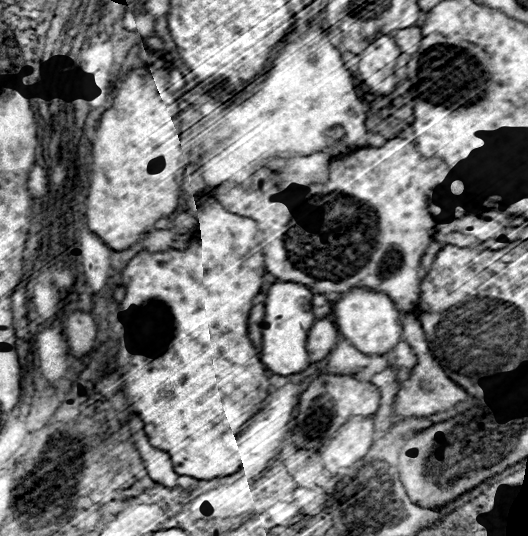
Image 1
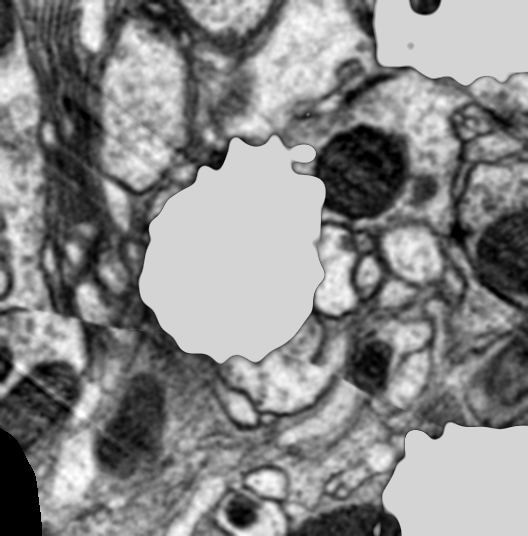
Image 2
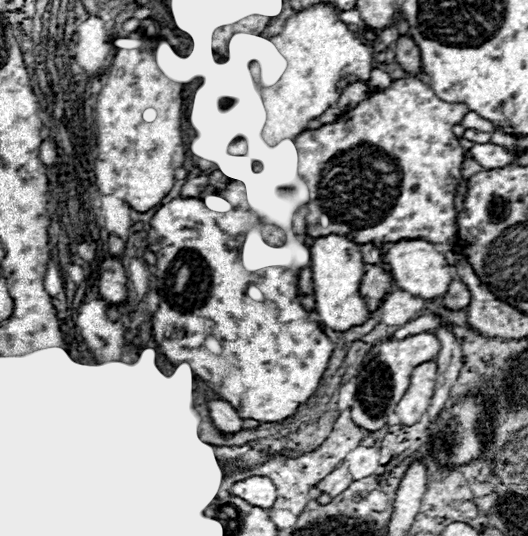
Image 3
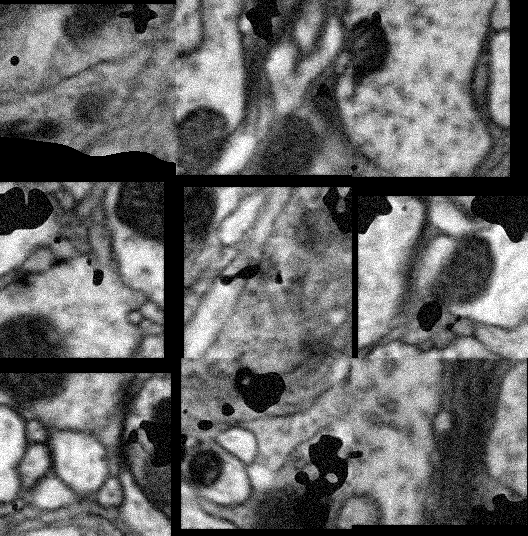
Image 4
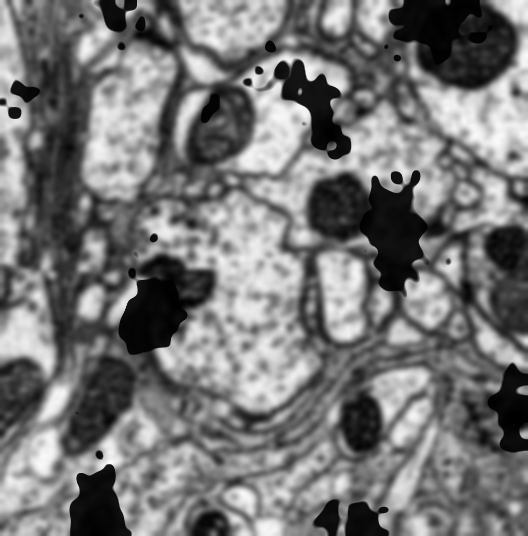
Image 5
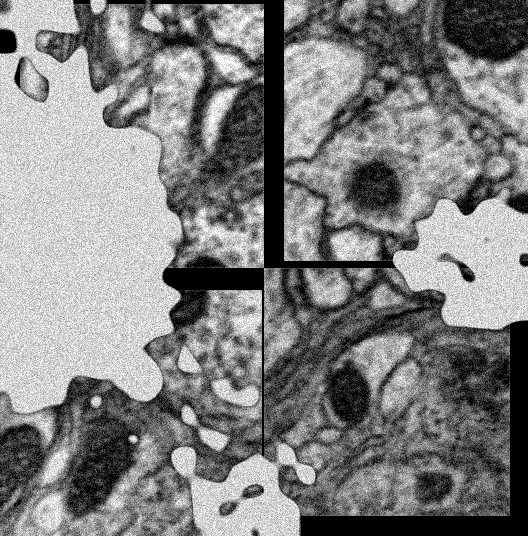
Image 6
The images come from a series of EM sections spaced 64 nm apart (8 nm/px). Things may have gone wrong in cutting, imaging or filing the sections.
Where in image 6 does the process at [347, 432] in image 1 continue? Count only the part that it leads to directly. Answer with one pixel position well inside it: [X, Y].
[404, 388]

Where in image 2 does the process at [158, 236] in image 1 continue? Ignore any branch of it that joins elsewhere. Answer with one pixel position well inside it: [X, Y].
[185, 174]

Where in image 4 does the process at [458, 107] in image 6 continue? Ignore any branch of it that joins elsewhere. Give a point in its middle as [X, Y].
[150, 310]

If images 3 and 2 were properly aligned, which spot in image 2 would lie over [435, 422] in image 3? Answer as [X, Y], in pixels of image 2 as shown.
[426, 412]

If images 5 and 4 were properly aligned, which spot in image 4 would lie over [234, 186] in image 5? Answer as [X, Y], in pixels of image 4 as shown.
[468, 336]

